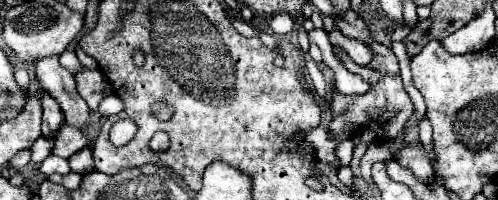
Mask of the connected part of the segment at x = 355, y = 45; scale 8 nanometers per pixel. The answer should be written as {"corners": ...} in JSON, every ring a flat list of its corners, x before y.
{"corners":[[336,28,330,32,329,40,332,45,337,45,342,48,360,66,368,65,373,58,373,52,369,46,358,40,344,36]]}

